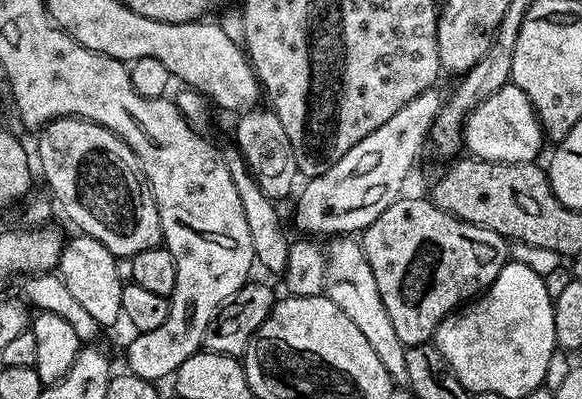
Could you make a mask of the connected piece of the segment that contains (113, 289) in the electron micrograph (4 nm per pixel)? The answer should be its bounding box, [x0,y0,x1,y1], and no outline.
[58,234,124,328]

